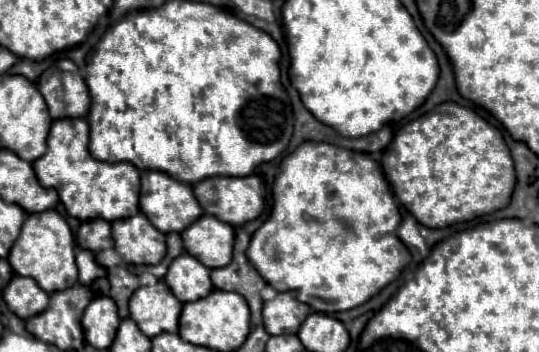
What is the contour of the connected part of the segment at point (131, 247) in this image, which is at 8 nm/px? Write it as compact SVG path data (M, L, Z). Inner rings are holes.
M143 213L111 223L115 251L125 263L159 265L165 257L165 235L157 231Z

